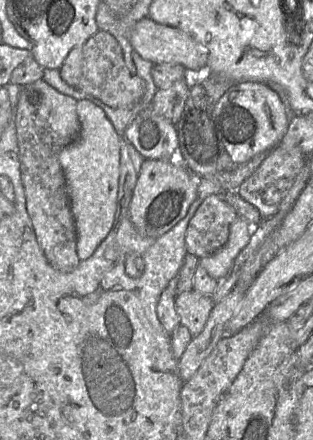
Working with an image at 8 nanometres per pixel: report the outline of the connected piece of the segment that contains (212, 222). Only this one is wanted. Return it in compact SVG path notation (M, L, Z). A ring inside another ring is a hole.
M219 193L206 196L187 226L185 244L188 253L203 258L219 251L227 243L231 225L237 217L234 208Z

